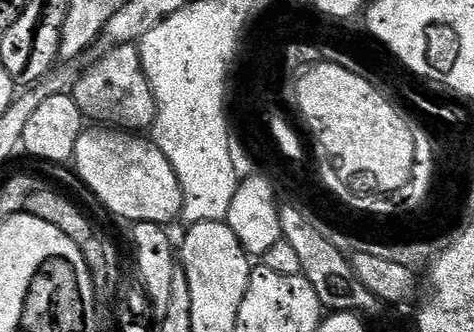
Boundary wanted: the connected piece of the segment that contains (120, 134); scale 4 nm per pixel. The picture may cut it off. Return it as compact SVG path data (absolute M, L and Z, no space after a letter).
M103 126L83 129L76 142L73 165L83 182L116 216L135 222L169 225L182 213L183 192L167 158L145 137Z

